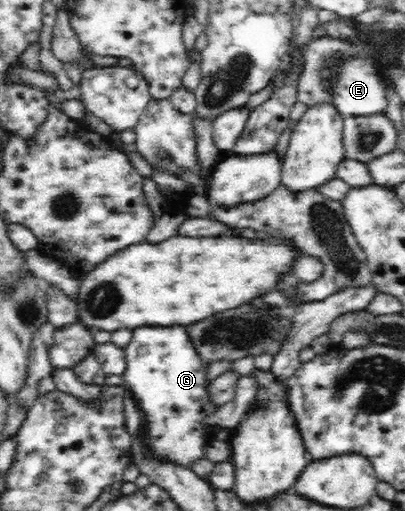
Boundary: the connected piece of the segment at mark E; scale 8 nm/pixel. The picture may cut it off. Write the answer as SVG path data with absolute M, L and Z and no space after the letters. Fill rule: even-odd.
M345 58L343 62L339 62L331 95L333 95L332 104L345 117L367 117L373 114L384 114L387 110L387 91L381 74L374 66L374 62L362 58Z

